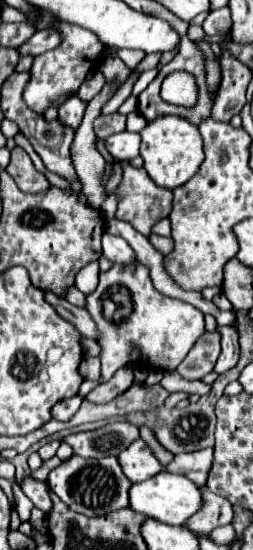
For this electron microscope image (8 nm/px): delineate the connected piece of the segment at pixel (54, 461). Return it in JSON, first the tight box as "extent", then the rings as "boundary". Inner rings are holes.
{"extent":[31,456,59,482],"boundary":[[[53,456],[53,458],[49,458],[49,460],[45,460],[35,472],[31,472],[31,478],[33,480],[39,480],[39,482],[43,482],[45,478],[47,478],[47,474],[55,468],[59,464],[59,458],[57,456]]]}

